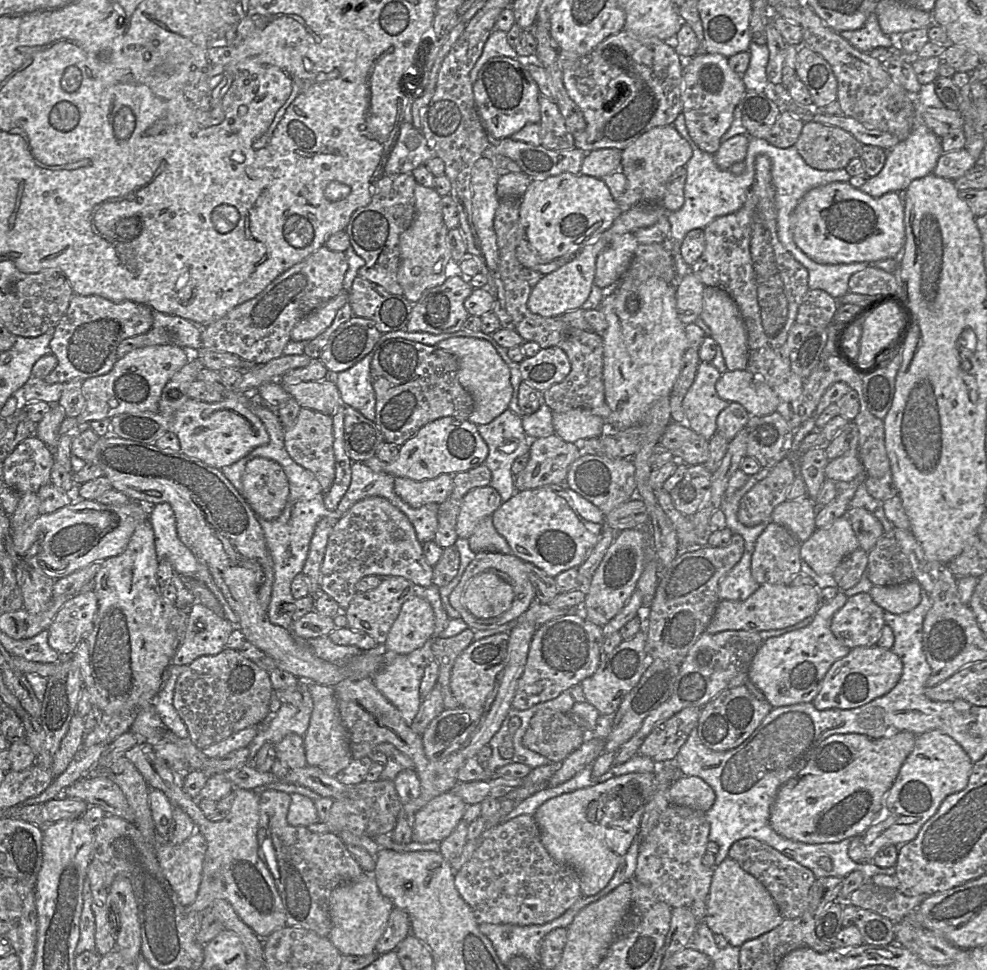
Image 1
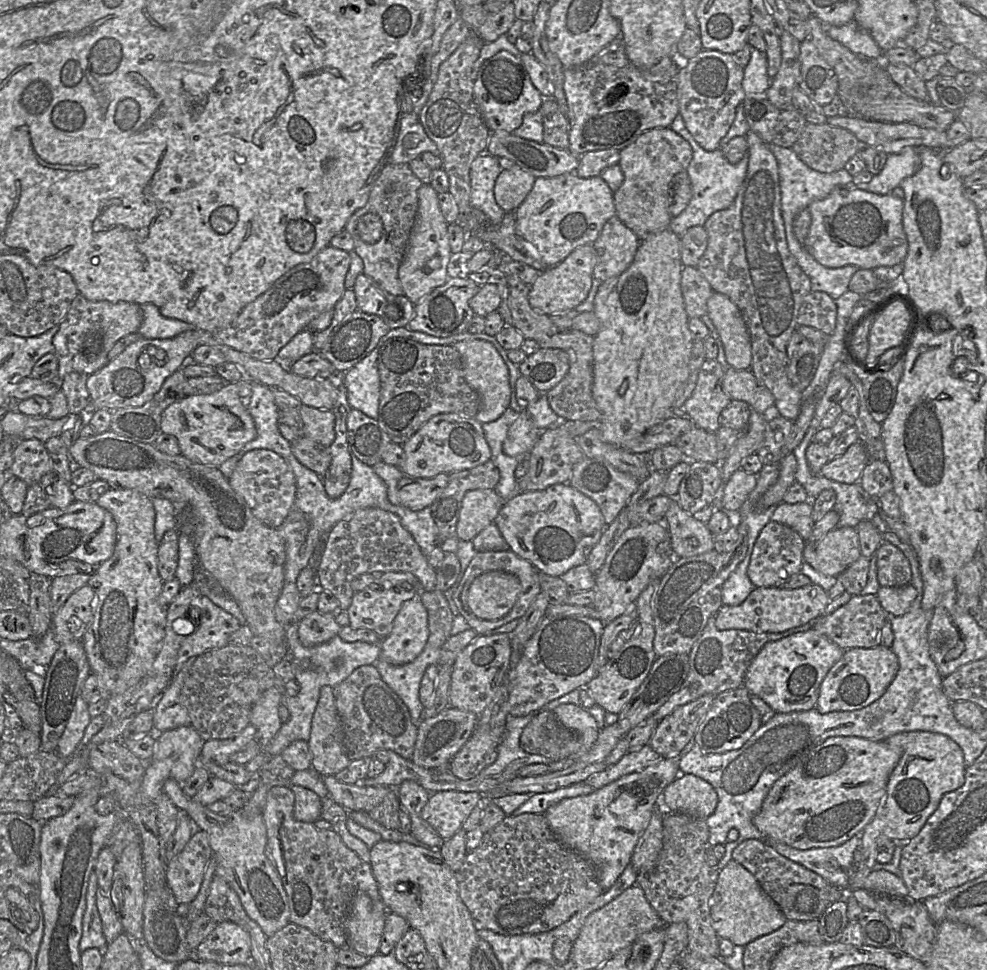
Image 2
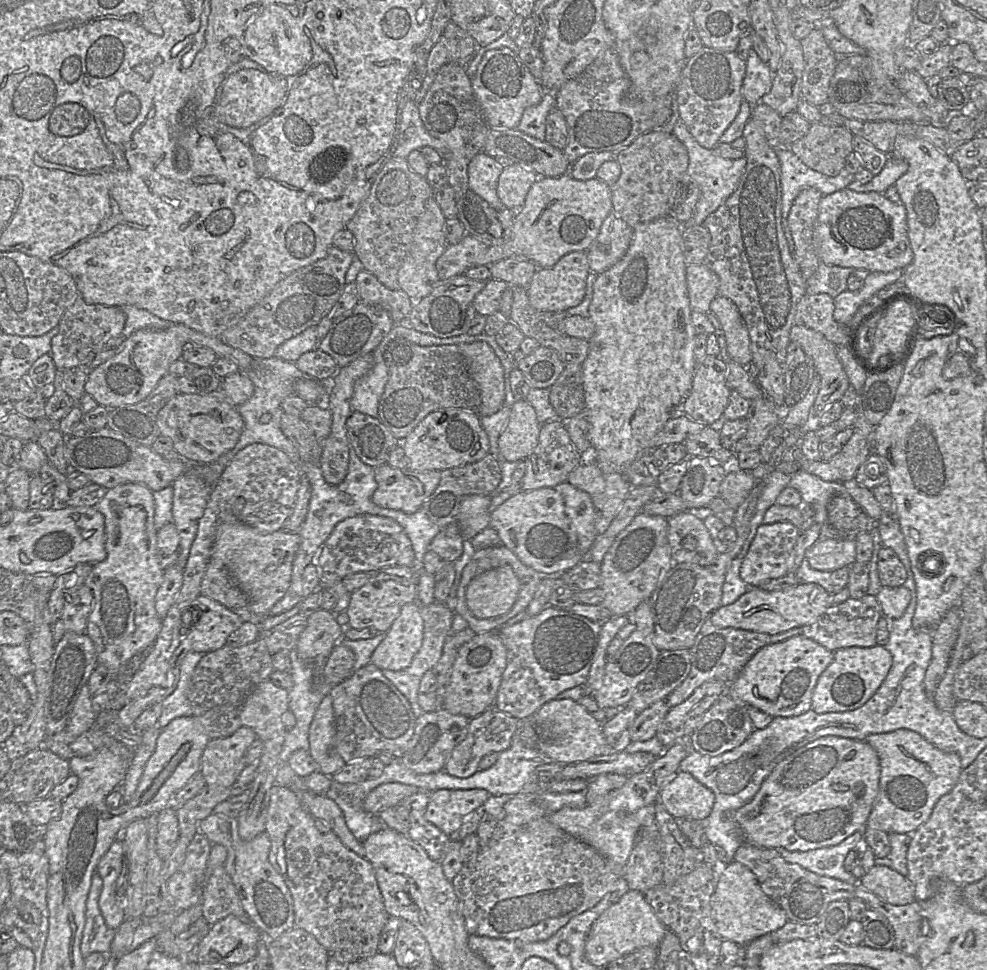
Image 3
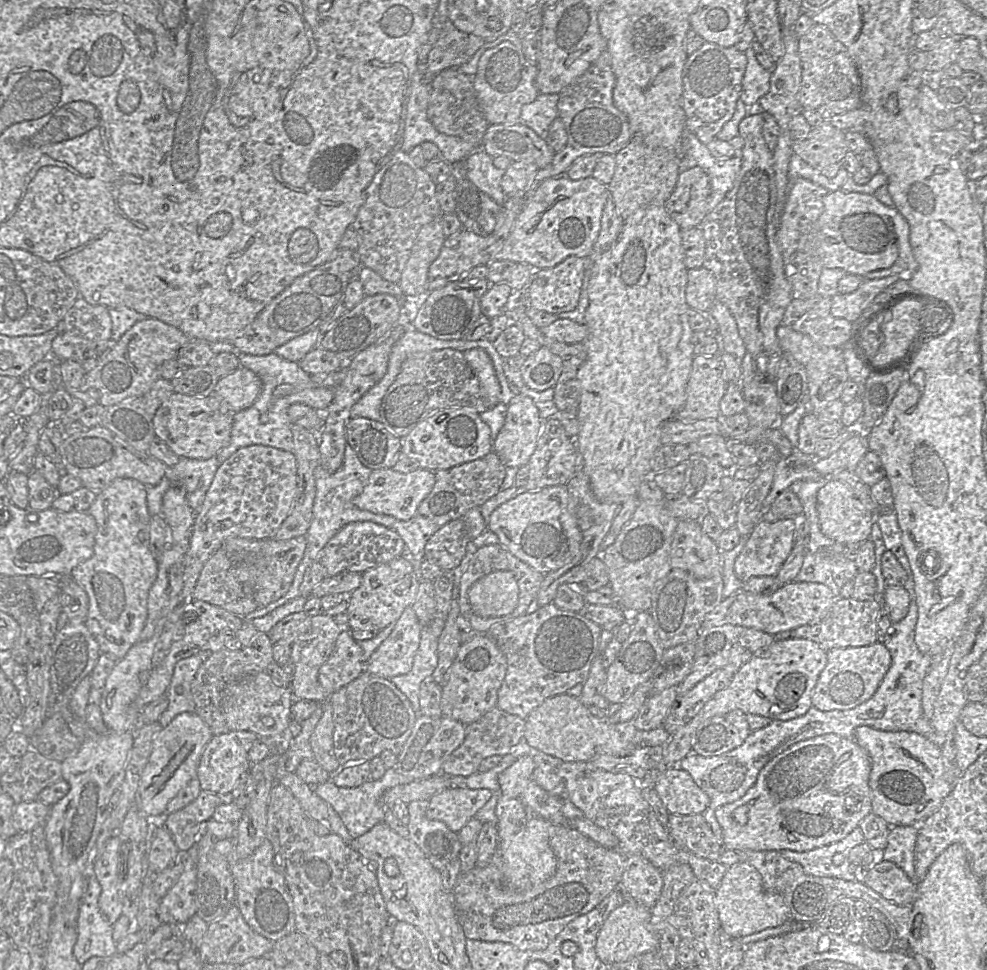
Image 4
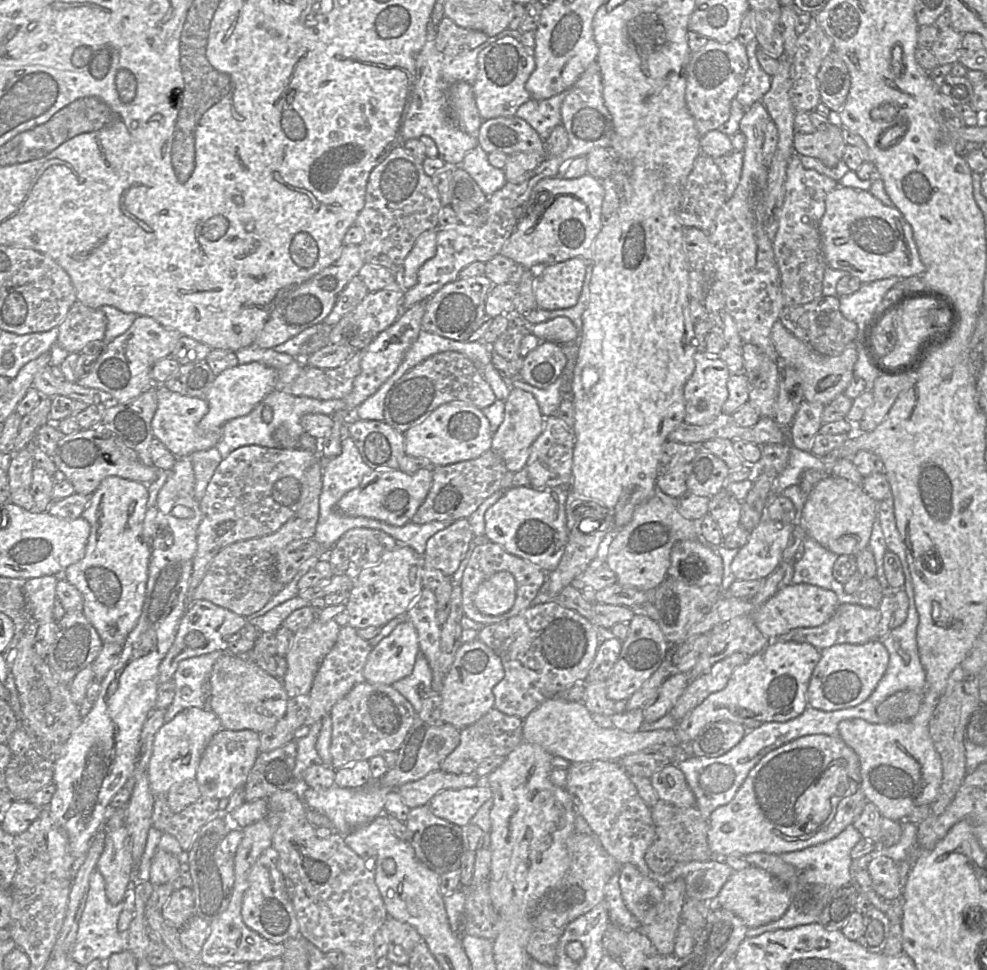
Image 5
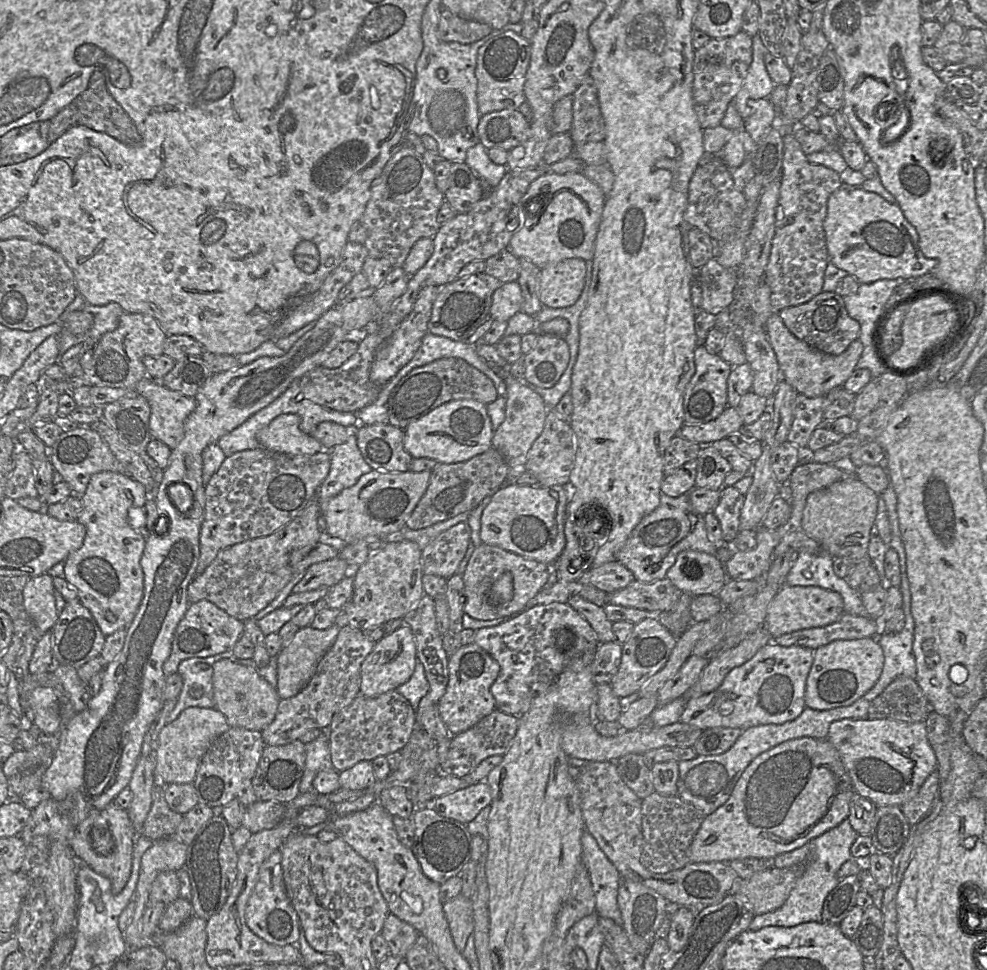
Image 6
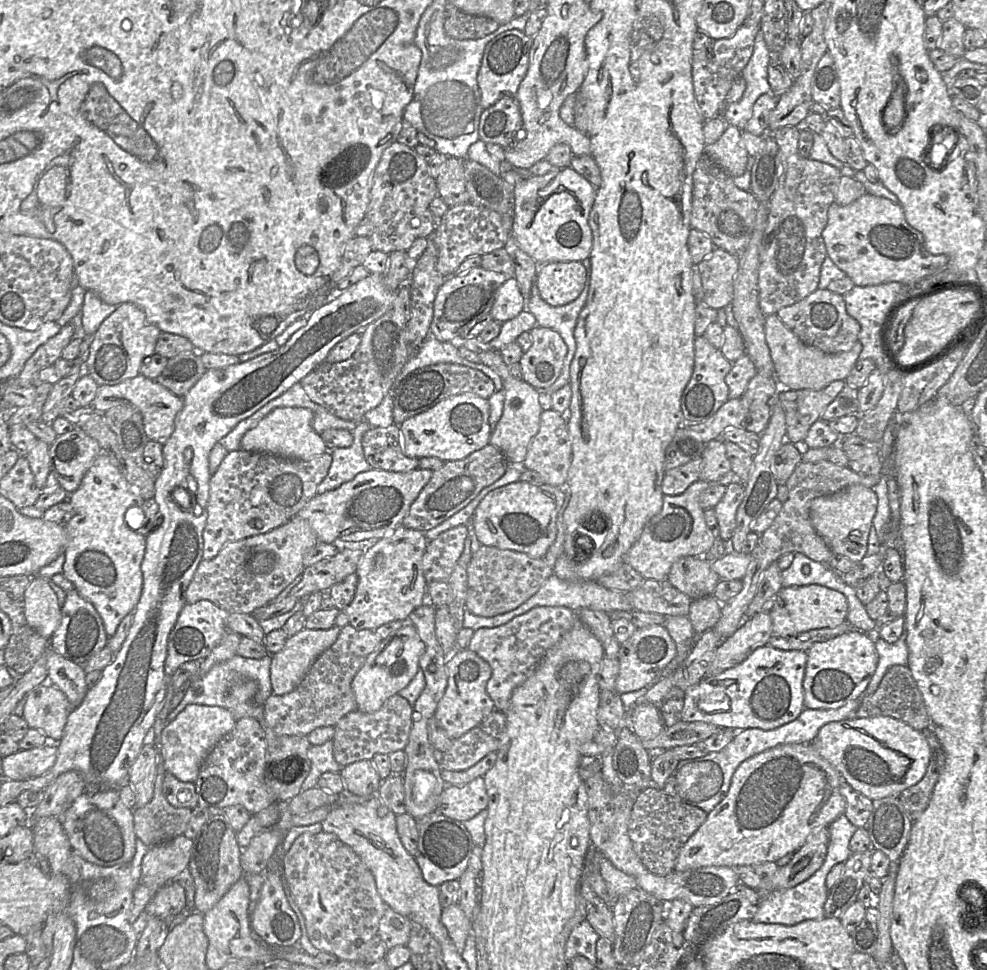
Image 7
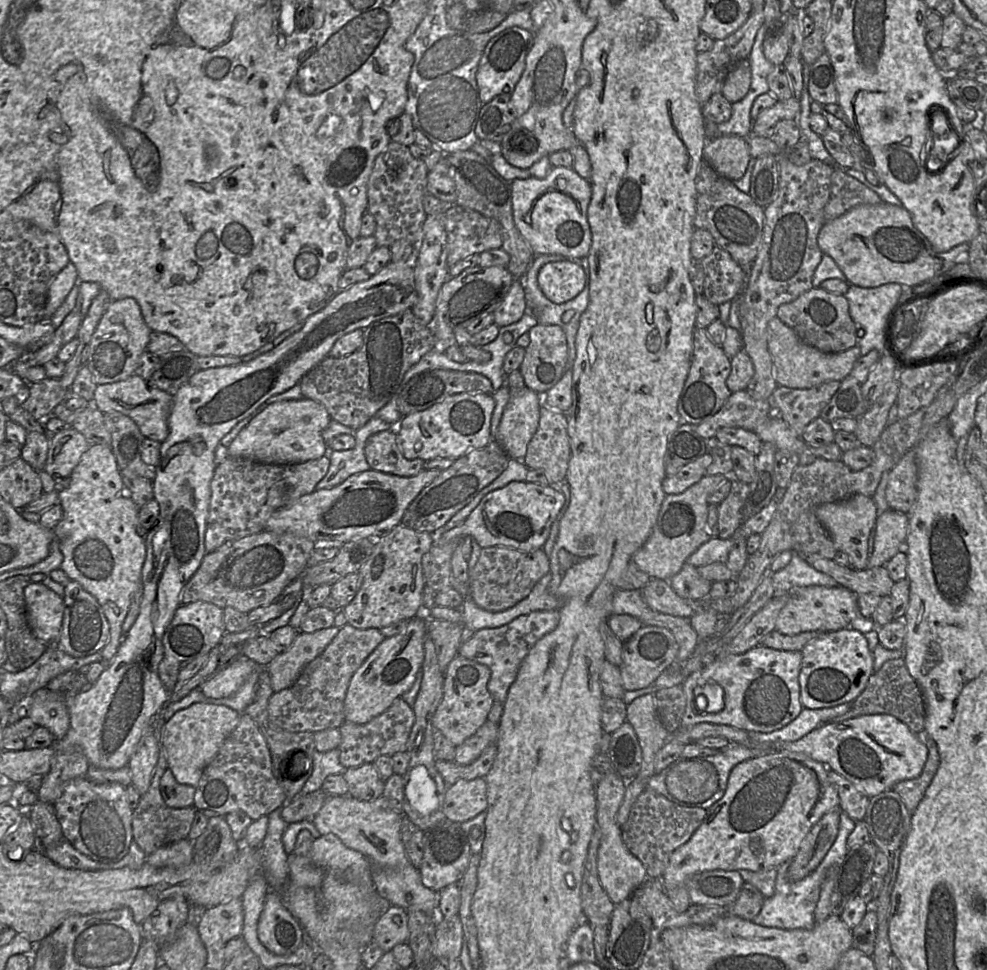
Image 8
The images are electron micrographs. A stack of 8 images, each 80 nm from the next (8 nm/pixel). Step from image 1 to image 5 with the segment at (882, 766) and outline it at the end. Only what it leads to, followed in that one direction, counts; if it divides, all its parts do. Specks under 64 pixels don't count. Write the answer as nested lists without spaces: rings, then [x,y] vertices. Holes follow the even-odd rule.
[[[811,734],[766,754],[749,772],[734,798],[710,815],[708,844],[715,857],[754,852],[782,854],[826,842],[861,814],[867,799],[862,789],[860,760],[839,736]]]

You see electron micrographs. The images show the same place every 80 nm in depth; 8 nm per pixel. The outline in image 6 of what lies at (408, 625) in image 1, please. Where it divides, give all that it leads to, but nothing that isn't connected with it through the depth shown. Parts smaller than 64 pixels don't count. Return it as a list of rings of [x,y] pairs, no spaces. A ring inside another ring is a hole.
[[[404,624],[376,642],[373,650],[363,661],[360,670],[359,693],[366,697],[376,697],[395,690],[409,680],[414,672],[416,662],[416,642],[411,629]]]

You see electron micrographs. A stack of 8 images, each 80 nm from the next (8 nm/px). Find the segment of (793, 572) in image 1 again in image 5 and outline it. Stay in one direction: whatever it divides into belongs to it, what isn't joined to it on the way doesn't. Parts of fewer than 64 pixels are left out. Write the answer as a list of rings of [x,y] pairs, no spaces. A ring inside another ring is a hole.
[[[769,518],[750,531],[747,543],[733,558],[731,570],[738,580],[764,580],[782,562],[794,525]]]

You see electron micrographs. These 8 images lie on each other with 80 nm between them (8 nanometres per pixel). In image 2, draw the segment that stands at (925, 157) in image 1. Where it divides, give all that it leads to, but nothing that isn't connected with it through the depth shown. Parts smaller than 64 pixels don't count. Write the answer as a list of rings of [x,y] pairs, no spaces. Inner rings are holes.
[[[906,146],[900,152],[888,154],[886,163],[868,183],[855,185],[857,189],[876,194],[890,194],[900,186],[903,179],[914,175],[921,166],[919,154],[914,146]]]

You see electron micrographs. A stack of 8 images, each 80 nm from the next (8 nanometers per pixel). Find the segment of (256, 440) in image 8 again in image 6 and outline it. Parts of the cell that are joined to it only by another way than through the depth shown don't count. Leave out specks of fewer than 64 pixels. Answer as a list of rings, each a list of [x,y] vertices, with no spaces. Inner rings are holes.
[[[281,414],[257,432],[261,448],[289,455],[312,455],[323,450],[321,443],[300,429],[300,417]]]

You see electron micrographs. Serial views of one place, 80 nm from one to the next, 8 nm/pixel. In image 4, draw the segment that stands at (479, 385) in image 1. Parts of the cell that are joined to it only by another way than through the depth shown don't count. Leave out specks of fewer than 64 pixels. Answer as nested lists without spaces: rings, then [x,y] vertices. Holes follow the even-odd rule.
[[[480,348],[466,350],[463,354],[485,391],[489,407],[495,406],[500,402],[501,387],[491,358]]]

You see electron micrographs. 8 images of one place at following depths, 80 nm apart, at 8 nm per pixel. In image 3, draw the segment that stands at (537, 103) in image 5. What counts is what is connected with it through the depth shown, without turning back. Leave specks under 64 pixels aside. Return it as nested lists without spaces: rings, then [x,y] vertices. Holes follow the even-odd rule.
[[[543,92],[542,98],[538,104],[524,110],[516,128],[538,140],[545,140],[546,118],[555,105],[555,93]]]

